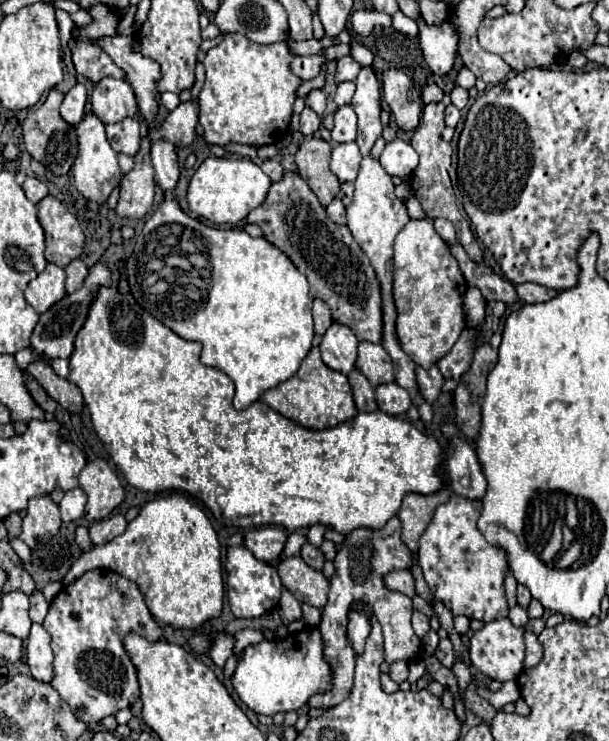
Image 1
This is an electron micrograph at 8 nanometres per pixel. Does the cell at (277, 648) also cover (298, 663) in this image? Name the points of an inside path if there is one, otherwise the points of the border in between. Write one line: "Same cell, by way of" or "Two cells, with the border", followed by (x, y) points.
Same cell, by way of (289, 654)

